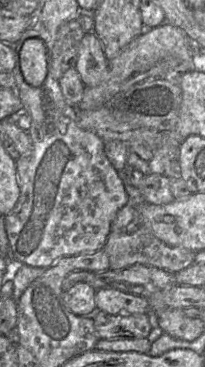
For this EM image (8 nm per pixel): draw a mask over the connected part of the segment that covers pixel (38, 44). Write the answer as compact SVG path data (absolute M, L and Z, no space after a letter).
M29 38L20 51L20 69L25 81L39 87L47 75L47 48L43 40Z

